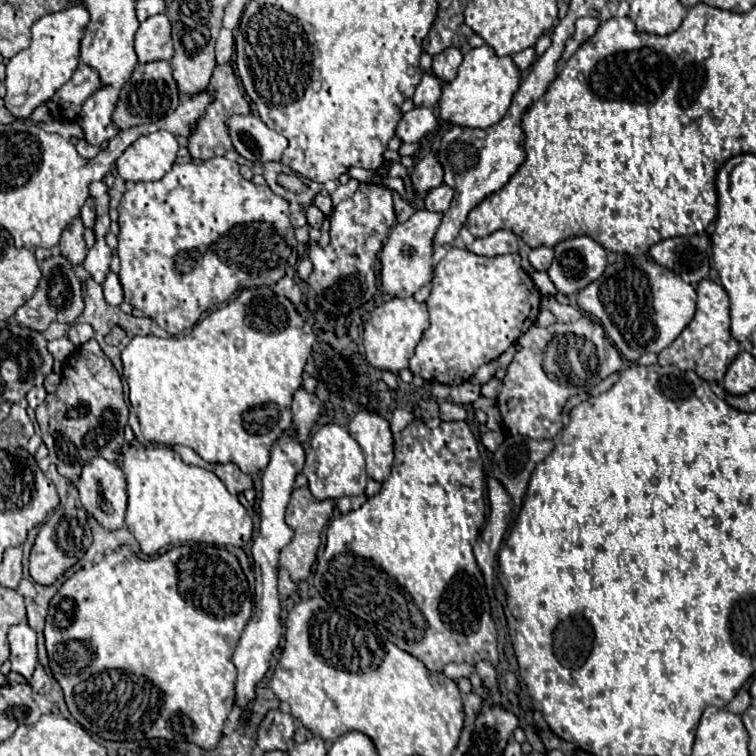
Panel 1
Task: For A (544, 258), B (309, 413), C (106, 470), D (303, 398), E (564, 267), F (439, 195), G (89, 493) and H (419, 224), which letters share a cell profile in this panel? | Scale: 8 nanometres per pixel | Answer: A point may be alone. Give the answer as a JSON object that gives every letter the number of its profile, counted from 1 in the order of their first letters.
{"A":1,"B":2,"C":3,"D":2,"E":4,"F":5,"G":3,"H":6}

